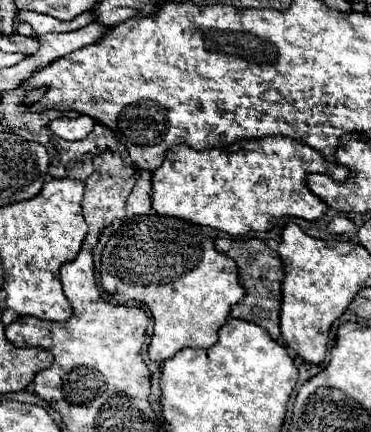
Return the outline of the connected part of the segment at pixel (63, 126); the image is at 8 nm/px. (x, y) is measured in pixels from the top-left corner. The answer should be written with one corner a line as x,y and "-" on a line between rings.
79,115
77,119
61,117
61,119
51,121
49,127
53,129
53,133
57,133
65,141
79,141
93,131
95,121
91,117
85,117
85,115

